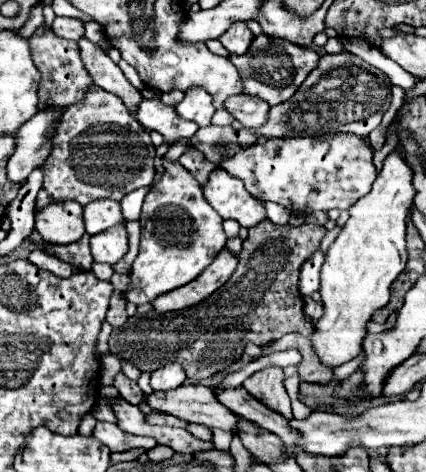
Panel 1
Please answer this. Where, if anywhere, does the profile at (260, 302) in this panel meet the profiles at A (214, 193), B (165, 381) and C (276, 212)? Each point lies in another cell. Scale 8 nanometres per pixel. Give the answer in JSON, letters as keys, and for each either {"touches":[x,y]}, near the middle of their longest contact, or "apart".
{"A":{"touches":[257,223]},"B":{"touches":[174,363]},"C":{"touches":[276,223]}}

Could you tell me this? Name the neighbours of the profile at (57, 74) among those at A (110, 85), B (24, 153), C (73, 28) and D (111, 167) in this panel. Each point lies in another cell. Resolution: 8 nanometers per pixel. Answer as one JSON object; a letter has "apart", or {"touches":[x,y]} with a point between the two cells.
{"A":{"touches":[83,63]},"B":{"touches":[52,107]},"C":{"touches":[61,37]},"D":{"touches":[81,99]}}

